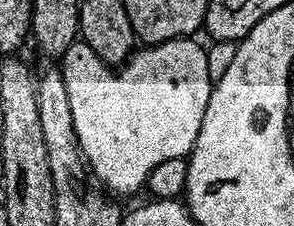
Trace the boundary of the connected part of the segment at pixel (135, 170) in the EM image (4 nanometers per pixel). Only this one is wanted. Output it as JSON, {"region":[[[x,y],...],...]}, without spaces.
{"region":[[[180,38],[144,47],[144,52],[136,51],[118,70],[97,58],[91,47],[82,42],[63,55],[61,71],[69,90],[69,110],[73,110],[72,124],[79,149],[90,175],[95,175],[108,188],[108,193],[127,196],[142,189],[148,174],[158,164],[169,158],[186,157],[197,142],[213,83],[206,66],[205,48],[195,42],[191,38]]]}

